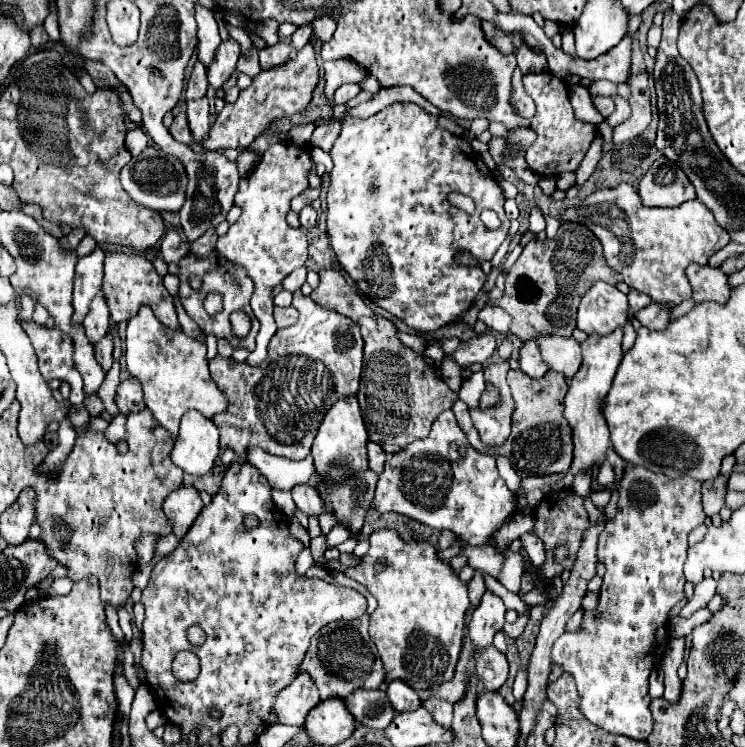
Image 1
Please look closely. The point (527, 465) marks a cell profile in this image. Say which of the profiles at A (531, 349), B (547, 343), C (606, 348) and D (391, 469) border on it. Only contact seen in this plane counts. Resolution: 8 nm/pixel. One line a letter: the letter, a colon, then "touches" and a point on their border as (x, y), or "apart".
A: touches (531, 377)
B: touches (559, 373)
C: touches (568, 424)
D: touches (467, 436)

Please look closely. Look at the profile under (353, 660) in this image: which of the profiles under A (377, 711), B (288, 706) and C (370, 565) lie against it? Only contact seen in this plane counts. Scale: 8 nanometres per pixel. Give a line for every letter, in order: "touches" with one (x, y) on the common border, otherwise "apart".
A: touches (361, 689)
B: touches (313, 681)
C: touches (369, 614)

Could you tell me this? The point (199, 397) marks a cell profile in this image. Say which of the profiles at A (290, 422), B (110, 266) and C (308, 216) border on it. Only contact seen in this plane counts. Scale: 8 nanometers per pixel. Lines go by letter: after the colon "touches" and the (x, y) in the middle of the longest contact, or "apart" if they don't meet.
A: touches (221, 389)
B: touches (154, 316)
C: apart

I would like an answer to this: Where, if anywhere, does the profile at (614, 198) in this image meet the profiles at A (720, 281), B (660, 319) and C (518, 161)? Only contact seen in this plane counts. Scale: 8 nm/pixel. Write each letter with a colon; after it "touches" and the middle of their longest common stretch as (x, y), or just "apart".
A: touches (687, 276)
B: touches (664, 303)
C: apart

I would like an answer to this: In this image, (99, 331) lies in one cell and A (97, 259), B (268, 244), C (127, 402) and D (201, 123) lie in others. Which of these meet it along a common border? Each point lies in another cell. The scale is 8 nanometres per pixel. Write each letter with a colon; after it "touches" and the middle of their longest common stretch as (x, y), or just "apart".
A: touches (90, 308)
B: apart
C: apart
D: apart

